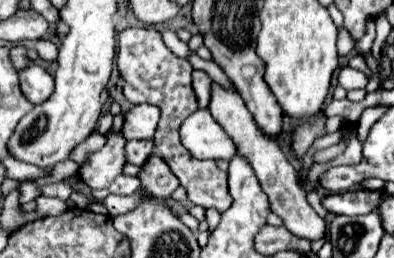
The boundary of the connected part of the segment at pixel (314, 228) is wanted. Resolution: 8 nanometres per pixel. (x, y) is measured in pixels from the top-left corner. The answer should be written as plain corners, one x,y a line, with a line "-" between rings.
213,84
211,90
211,104
209,110
213,114
213,118
223,126
223,130
233,138
233,142
239,148
239,154
245,156
249,160
249,164
253,166
263,192
269,196
269,206
271,212
277,214
283,220
283,226
299,236
299,238
307,238
309,242
315,240
323,240
325,238
325,220
317,216
317,212
307,204
305,200
305,192
299,188
299,178
297,178
297,170
289,164
289,160
285,158
285,154
279,150
277,142
265,138
261,134
261,130
257,128
251,112
245,108
243,98
237,92
229,92
223,90
219,84

